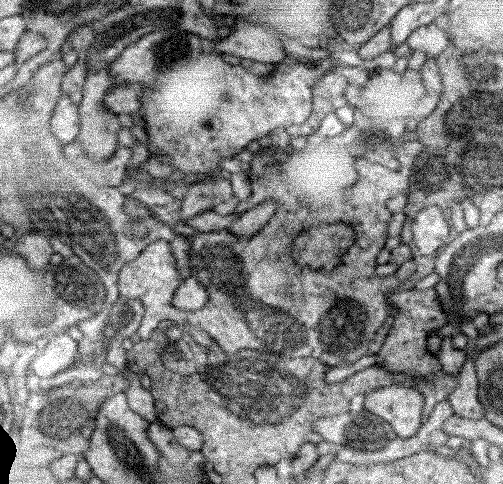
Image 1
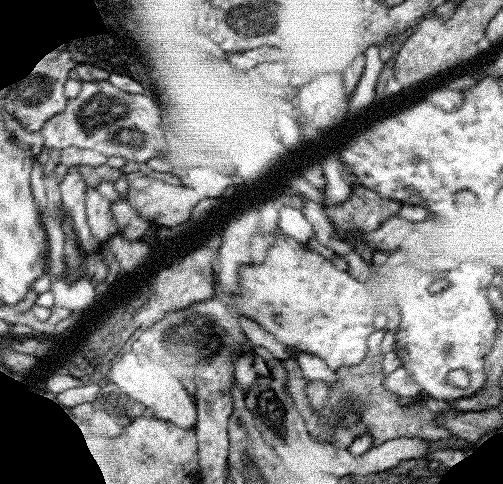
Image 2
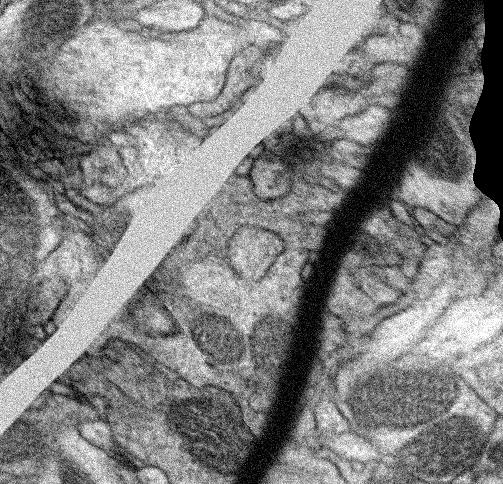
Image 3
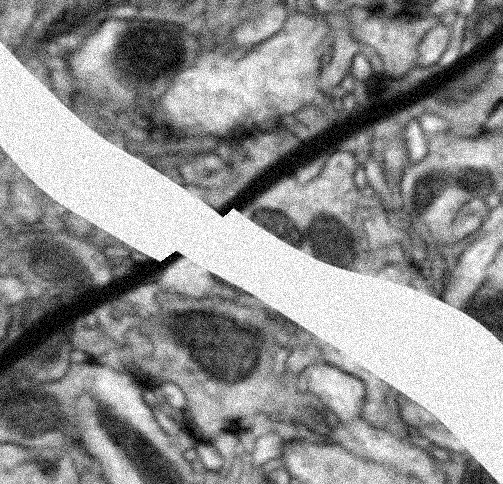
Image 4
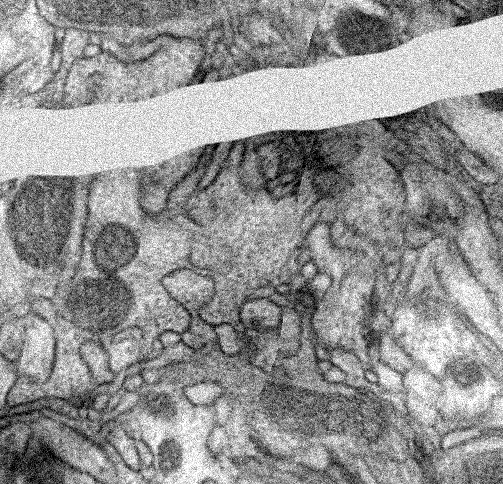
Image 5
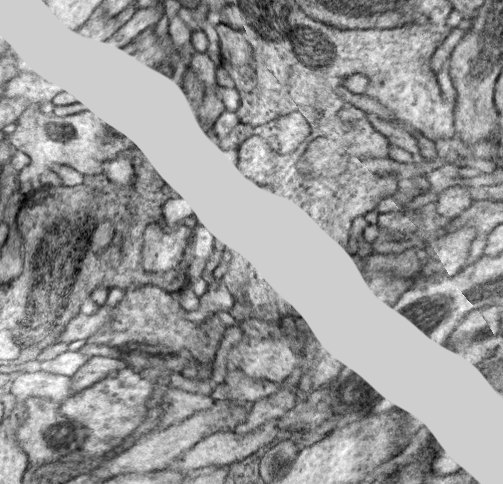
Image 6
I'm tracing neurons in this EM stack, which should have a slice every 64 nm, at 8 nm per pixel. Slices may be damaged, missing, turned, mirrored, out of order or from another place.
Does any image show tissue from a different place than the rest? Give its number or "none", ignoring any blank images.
2

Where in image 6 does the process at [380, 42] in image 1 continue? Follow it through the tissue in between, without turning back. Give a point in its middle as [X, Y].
[95, 366]

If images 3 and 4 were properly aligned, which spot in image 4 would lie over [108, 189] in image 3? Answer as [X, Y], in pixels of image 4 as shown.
[215, 192]

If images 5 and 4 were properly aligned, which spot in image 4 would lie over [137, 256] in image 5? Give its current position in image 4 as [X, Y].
[280, 209]

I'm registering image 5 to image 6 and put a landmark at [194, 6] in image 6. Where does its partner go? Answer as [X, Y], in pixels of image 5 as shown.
[106, 395]

